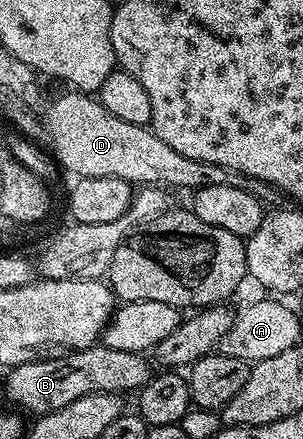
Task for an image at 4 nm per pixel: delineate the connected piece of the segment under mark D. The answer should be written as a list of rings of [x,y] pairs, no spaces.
[[[67,90],[64,96],[57,97],[50,104],[51,101],[45,108],[47,140],[60,166],[72,172],[72,177],[121,178],[133,186],[166,186],[171,190],[233,186],[237,190],[245,190],[245,194],[253,194],[253,198],[268,205],[280,203],[280,193],[271,185],[225,166],[213,166],[213,162],[197,162],[197,158],[185,158],[185,154],[177,154],[177,150],[161,142],[161,138],[157,138],[150,127],[124,122],[122,118],[117,118],[117,114],[109,114],[109,110],[105,110],[103,103],[94,95]]]

